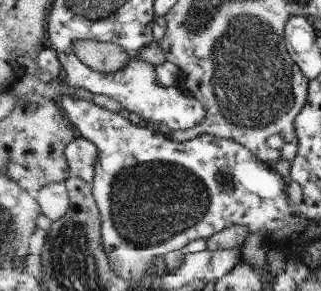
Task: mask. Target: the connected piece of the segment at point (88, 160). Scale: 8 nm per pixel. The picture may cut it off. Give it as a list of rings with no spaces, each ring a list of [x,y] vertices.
[[[85,137],[77,138],[66,151],[72,174],[81,176],[93,185],[100,159],[99,146]]]

